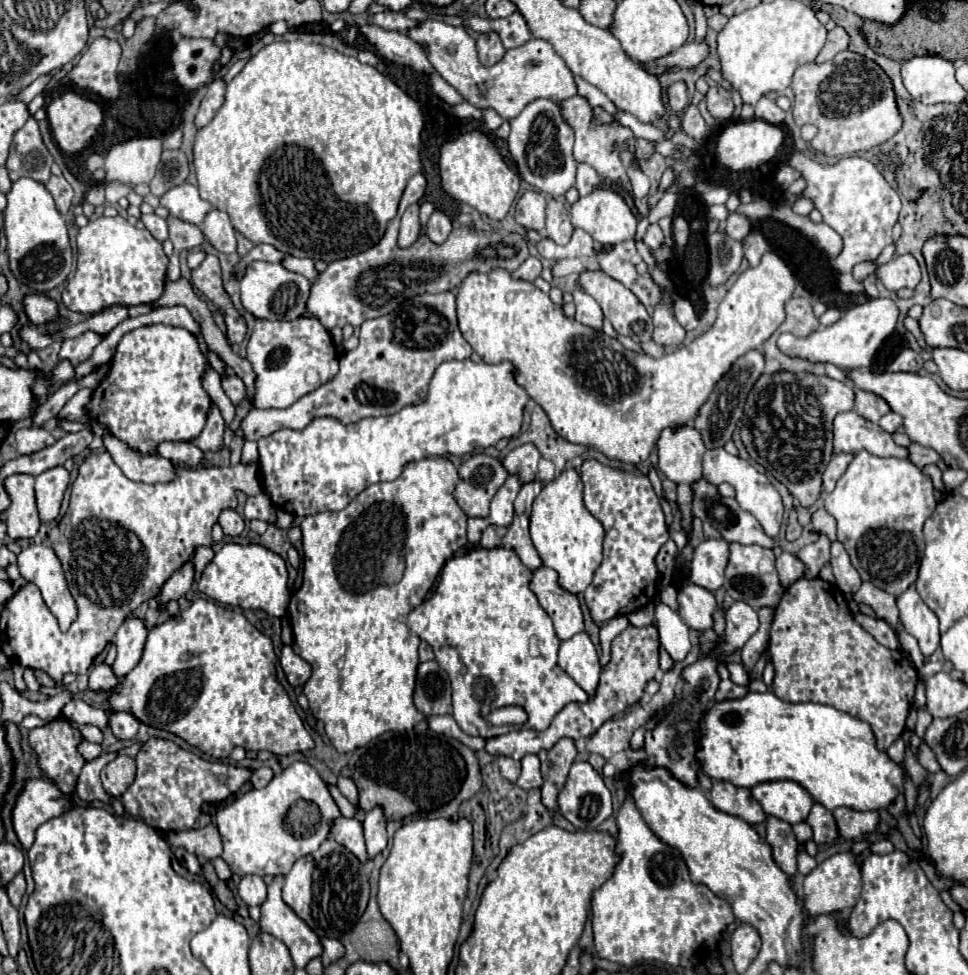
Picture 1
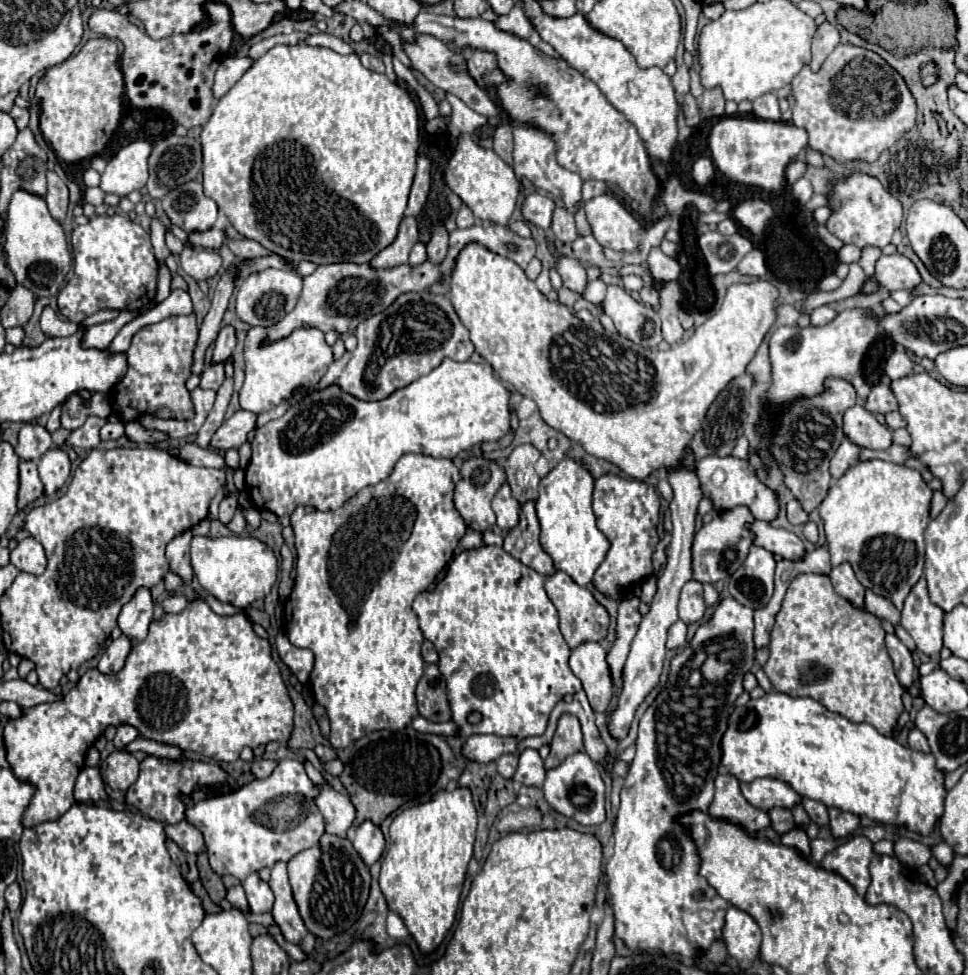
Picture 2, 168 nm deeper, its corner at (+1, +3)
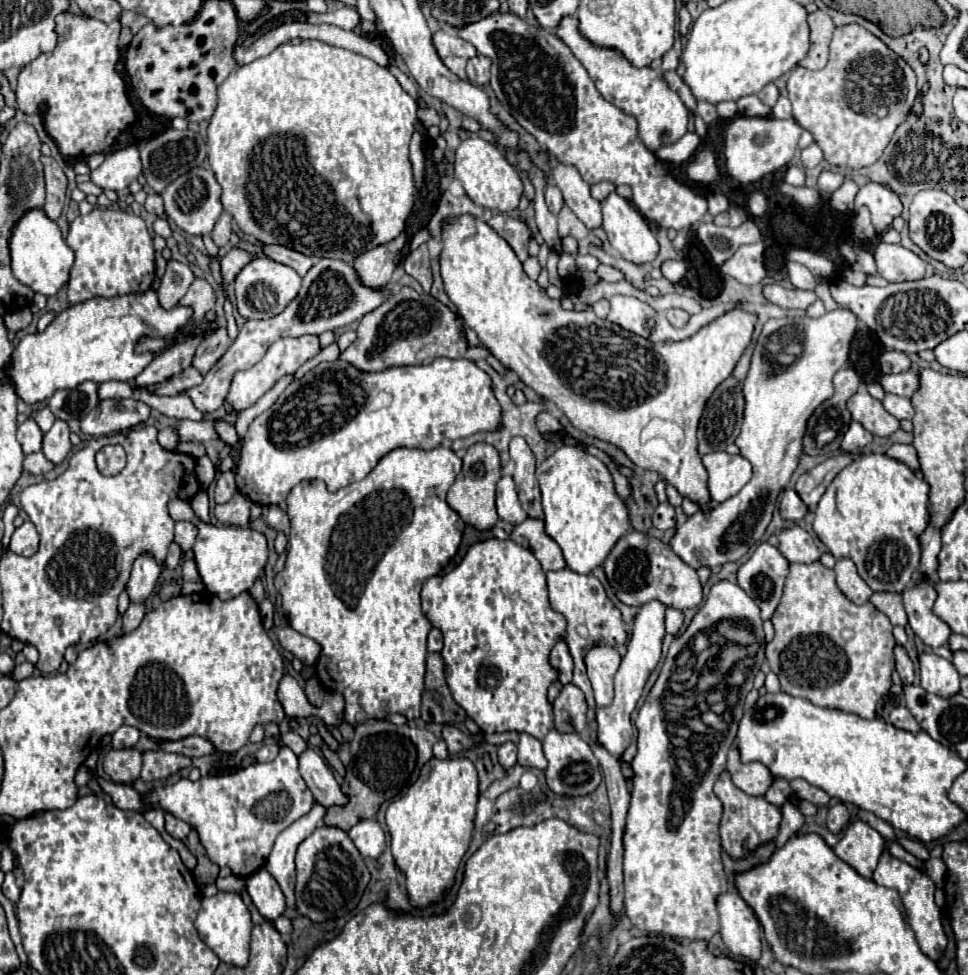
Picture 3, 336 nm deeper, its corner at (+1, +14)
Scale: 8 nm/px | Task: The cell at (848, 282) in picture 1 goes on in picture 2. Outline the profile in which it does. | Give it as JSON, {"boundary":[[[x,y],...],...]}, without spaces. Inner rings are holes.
{"boundary":[[[832,273],[832,275],[826,275],[826,277],[820,279],[818,289],[820,289],[820,291],[834,291],[834,289],[838,289],[840,285],[842,285],[842,281]]]}

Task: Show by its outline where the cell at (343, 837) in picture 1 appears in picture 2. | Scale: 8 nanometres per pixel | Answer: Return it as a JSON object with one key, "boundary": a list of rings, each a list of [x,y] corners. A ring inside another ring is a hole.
{"boundary":[[[328,783],[316,785],[316,787],[318,787],[318,797],[314,797],[314,803],[320,809],[320,813],[324,815],[326,833],[346,837],[348,829],[352,827],[352,821],[356,817],[352,801],[348,799],[348,795],[334,791]]]}

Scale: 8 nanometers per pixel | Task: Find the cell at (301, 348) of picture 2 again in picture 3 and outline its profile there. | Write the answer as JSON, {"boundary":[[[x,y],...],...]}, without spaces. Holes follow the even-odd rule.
{"boundary":[[[306,334],[306,336],[300,336],[300,338],[282,338],[282,340],[274,342],[258,364],[254,364],[250,370],[238,372],[234,376],[232,386],[230,386],[230,392],[226,396],[228,404],[232,406],[234,412],[242,412],[242,410],[250,408],[258,398],[262,398],[268,390],[272,390],[274,384],[282,376],[294,374],[306,360],[314,358],[318,352],[320,352],[320,342],[318,342],[318,336],[312,336],[312,334]]]}

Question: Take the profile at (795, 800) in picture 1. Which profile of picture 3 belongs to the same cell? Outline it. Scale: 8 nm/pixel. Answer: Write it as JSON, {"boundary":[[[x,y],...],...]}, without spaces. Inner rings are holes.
{"boundary":[[[732,746],[728,752],[728,772],[732,776],[732,782],[750,796],[764,796],[774,782],[770,770],[766,770],[766,766],[762,766],[760,762],[742,764],[736,746]]]}

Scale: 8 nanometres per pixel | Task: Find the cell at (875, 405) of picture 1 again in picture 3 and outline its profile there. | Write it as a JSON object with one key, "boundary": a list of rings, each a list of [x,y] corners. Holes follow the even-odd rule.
{"boundary":[[[912,370],[900,372],[900,374],[886,374],[880,378],[880,384],[882,384],[884,392],[910,398],[918,388],[918,374]]]}

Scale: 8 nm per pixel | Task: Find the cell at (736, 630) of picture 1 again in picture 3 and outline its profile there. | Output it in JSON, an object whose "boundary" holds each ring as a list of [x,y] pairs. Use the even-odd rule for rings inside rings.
{"boundary":[[[718,582],[712,586],[704,606],[698,610],[698,614],[692,618],[690,626],[686,628],[686,632],[682,636],[676,636],[674,642],[668,648],[662,672],[656,680],[656,684],[652,686],[650,694],[646,696],[644,706],[638,710],[636,716],[636,728],[638,728],[638,752],[634,756],[634,760],[630,762],[632,766],[632,794],[630,794],[630,808],[626,814],[626,828],[624,828],[624,836],[622,836],[622,844],[624,844],[624,908],[626,908],[626,916],[630,918],[630,924],[638,930],[644,932],[656,932],[656,934],[668,934],[672,938],[686,938],[686,940],[704,940],[708,942],[716,932],[718,932],[718,912],[716,912],[716,898],[718,894],[728,892],[728,878],[724,874],[722,868],[722,860],[720,860],[720,836],[718,836],[718,822],[722,816],[722,804],[718,802],[718,798],[712,792],[712,786],[716,782],[716,778],[720,776],[720,772],[726,768],[726,754],[734,744],[736,738],[736,726],[738,726],[738,718],[742,718],[744,714],[744,698],[748,694],[748,690],[752,688],[752,680],[756,676],[756,672],[760,670],[762,662],[764,662],[764,630],[762,630],[762,620],[760,620],[760,610],[754,604],[754,600],[738,586],[732,582]],[[698,638],[708,638],[710,646],[704,650],[698,650],[696,640]]]}

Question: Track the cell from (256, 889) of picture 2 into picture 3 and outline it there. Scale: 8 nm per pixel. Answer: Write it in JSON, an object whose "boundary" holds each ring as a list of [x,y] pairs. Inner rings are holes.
{"boundary":[[[260,868],[246,878],[246,890],[248,890],[252,902],[256,904],[258,912],[266,920],[274,922],[286,910],[284,894],[282,894],[278,882],[270,876],[270,872],[266,868]]]}

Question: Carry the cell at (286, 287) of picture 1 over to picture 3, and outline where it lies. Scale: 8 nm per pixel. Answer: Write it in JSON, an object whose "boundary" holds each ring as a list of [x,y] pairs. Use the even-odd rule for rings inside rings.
{"boundary":[[[256,258],[250,264],[246,264],[236,276],[236,308],[248,320],[272,318],[280,314],[292,298],[296,298],[300,284],[302,284],[302,278],[294,268],[274,262],[270,258]]]}

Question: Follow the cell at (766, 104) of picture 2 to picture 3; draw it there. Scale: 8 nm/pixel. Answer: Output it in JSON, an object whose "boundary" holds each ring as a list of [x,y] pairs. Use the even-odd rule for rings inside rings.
{"boundary":[[[768,84],[768,86],[764,86],[760,92],[758,92],[758,98],[766,104],[766,106],[774,106],[776,104],[776,100],[778,100],[778,88],[774,86],[774,84]]]}

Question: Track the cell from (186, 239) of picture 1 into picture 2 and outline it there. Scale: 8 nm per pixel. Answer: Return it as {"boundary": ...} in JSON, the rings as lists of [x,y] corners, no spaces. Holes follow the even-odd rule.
{"boundary":[[[212,227],[212,229],[202,231],[202,233],[192,233],[192,235],[190,235],[190,245],[192,245],[192,247],[204,247],[204,249],[208,249],[208,251],[212,251],[212,249],[216,251],[216,249],[222,247],[224,239],[226,239],[224,229]]]}

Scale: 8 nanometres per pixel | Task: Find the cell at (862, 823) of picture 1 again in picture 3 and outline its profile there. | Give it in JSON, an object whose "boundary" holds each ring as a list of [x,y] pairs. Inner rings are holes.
{"boundary":[[[842,802],[834,804],[834,806],[828,810],[828,820],[826,820],[826,824],[828,824],[828,830],[830,830],[832,834],[840,834],[840,832],[848,826],[848,822],[850,822],[850,812],[848,812],[848,808],[846,808]]]}

